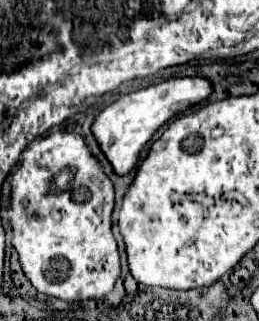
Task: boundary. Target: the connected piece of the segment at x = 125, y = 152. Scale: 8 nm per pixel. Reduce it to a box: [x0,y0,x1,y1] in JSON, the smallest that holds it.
[91,77,211,175]

